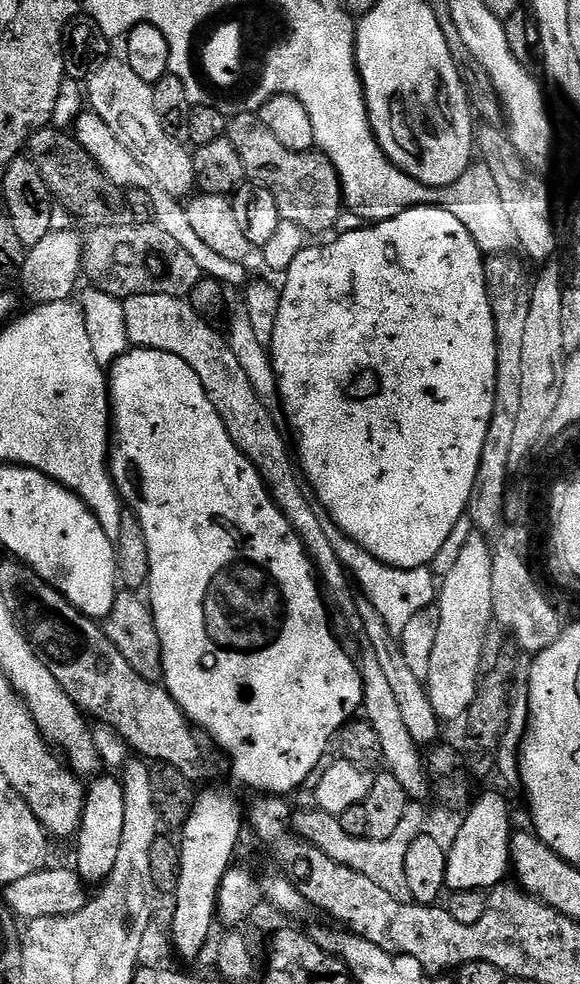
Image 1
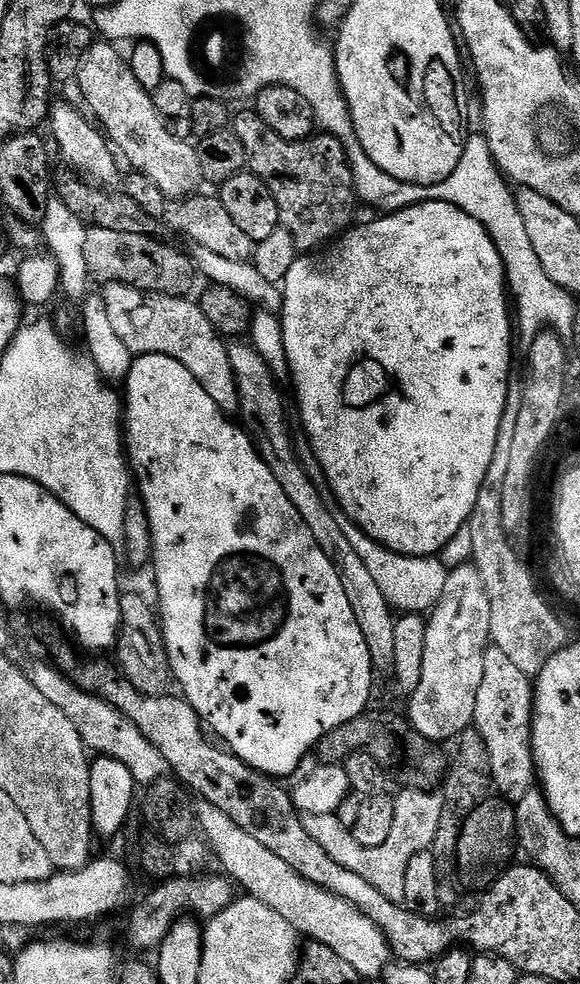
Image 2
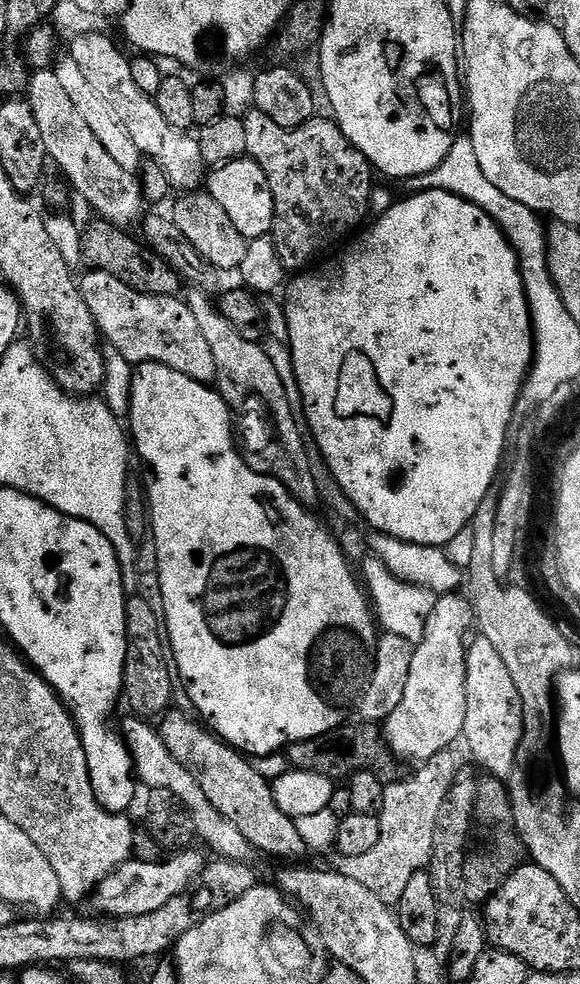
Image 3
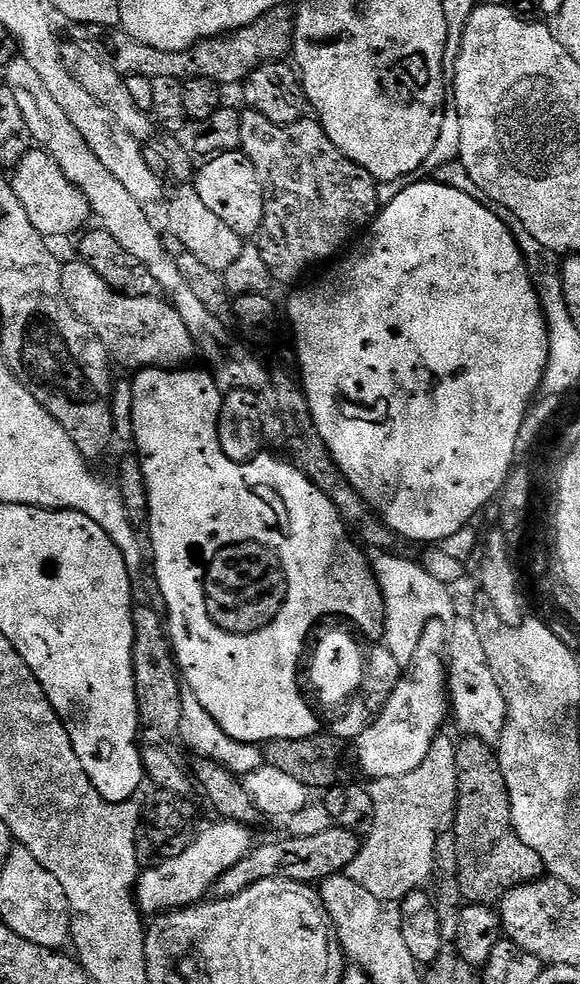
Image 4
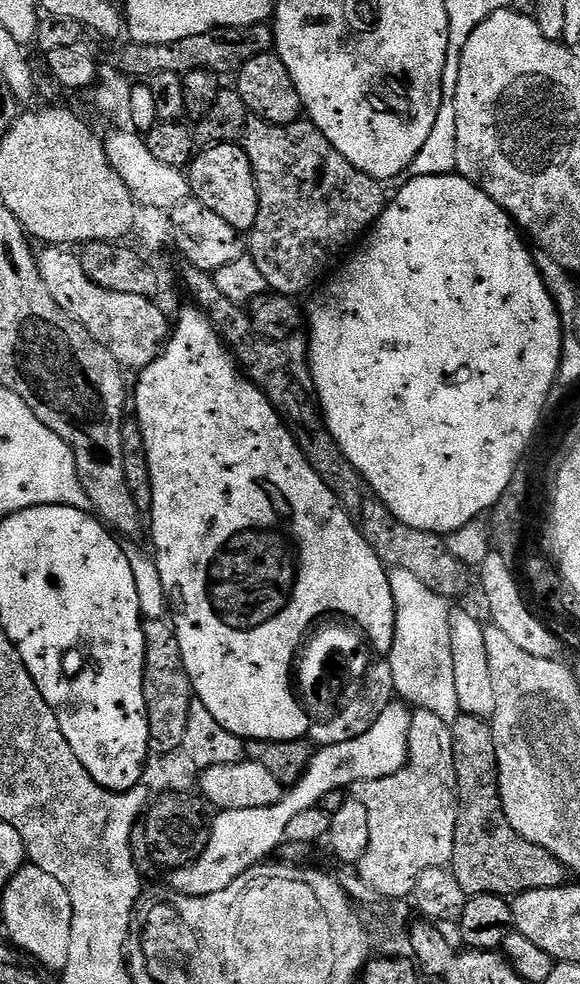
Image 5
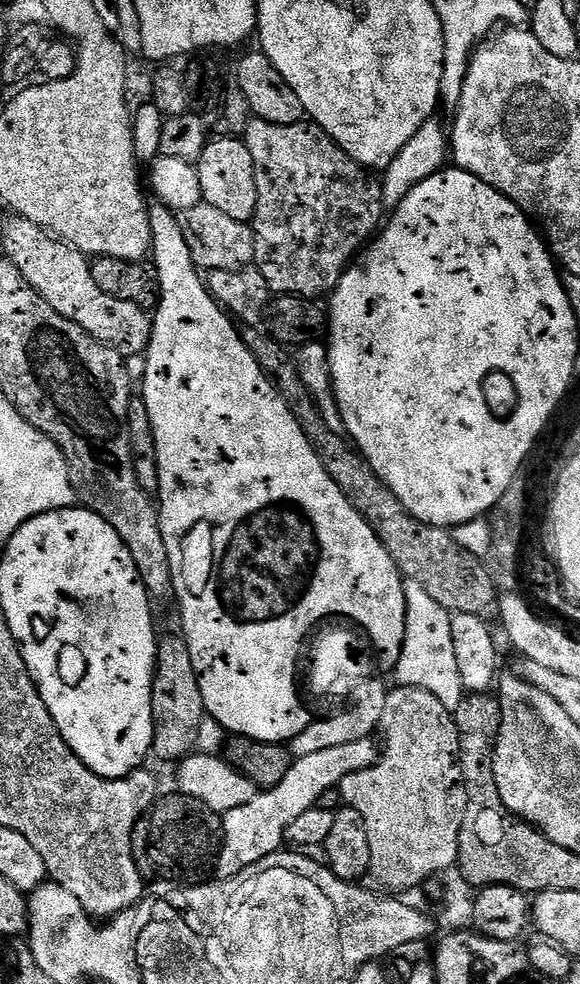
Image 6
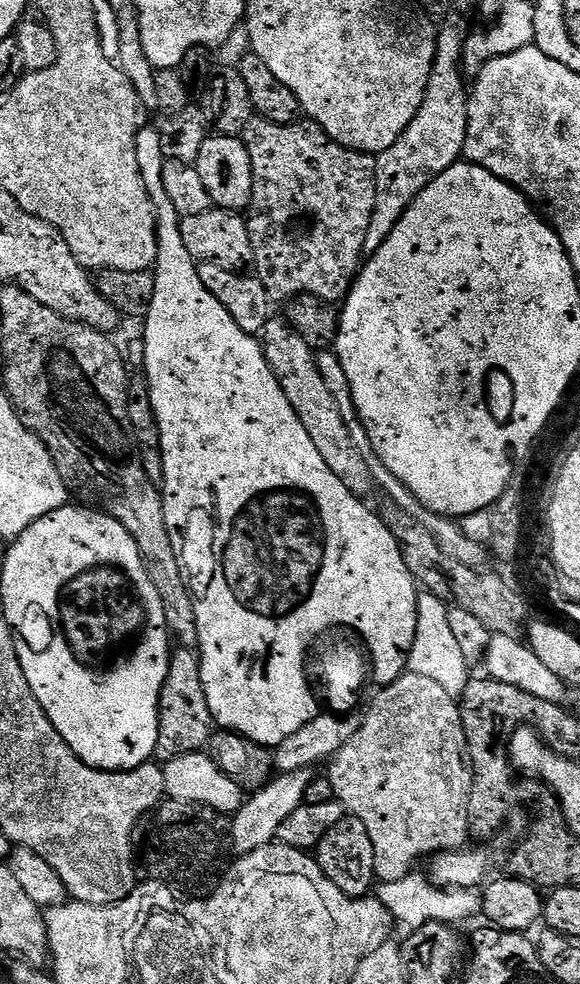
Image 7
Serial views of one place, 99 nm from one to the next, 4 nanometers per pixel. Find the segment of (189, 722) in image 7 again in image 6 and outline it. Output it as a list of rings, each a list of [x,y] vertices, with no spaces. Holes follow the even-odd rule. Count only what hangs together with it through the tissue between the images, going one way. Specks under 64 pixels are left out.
[[[161,635],[156,641],[156,673],[152,679],[154,734],[151,755],[173,762],[184,760],[195,749],[198,728],[205,717],[200,677],[196,675],[194,662],[190,662],[190,650],[183,635]]]

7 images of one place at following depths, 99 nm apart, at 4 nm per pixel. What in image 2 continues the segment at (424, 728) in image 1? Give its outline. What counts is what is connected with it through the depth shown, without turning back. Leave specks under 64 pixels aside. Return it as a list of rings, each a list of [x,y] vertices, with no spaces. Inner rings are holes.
[[[244,342],[233,343],[228,349],[228,354],[240,395],[239,415],[244,415],[243,423],[258,437],[258,448],[268,461],[268,468],[282,486],[286,498],[290,498],[294,510],[298,510],[302,522],[306,522],[310,534],[314,534],[314,542],[318,542],[318,546],[322,546],[322,550],[332,559],[338,578],[342,578],[342,590],[346,590],[346,599],[354,610],[354,618],[358,618],[362,638],[366,640],[366,646],[370,650],[373,669],[377,673],[387,673],[394,662],[394,626],[397,622],[394,610],[386,602],[382,590],[378,590],[378,582],[374,582],[370,570],[366,570],[366,566],[363,565],[362,558],[358,558],[350,542],[346,542],[346,534],[338,530],[337,513],[331,512],[324,505],[319,490],[312,485],[311,478],[296,461],[296,448],[292,445],[291,434],[288,433],[288,420],[284,417],[284,400],[280,397],[281,385],[272,376],[267,362]]]

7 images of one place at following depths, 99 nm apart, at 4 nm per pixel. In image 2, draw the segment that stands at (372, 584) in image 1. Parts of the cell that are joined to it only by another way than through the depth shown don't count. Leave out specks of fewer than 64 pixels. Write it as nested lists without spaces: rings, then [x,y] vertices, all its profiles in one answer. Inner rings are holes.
[[[337,515],[338,530],[346,534],[346,542],[354,548],[354,554],[362,558],[366,570],[370,570],[374,582],[378,582],[378,590],[389,606],[400,614],[428,614],[435,608],[438,598],[442,598],[442,590],[446,590],[446,578],[449,569],[441,564],[436,556],[403,556],[376,540],[370,539],[360,528],[357,528],[347,516]]]

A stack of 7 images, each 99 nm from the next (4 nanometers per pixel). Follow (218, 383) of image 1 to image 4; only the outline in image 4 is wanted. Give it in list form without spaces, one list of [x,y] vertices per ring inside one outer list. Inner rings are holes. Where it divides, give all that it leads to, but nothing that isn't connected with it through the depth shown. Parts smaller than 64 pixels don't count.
[[[73,258],[69,264],[61,267],[62,288],[70,306],[88,323],[102,338],[102,342],[108,347],[112,359],[117,365],[125,364],[131,370],[143,370],[146,368],[179,369],[187,365],[192,355],[197,355],[198,349],[190,330],[186,330],[186,322],[182,322],[182,314],[167,299],[160,296],[128,296],[125,292],[118,292],[102,279],[89,264],[79,258]]]

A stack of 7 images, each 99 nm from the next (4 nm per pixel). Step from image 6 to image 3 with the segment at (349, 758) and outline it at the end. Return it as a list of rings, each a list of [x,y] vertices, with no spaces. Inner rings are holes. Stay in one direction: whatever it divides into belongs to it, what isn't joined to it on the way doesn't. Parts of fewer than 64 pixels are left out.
[[[444,594],[437,599],[433,612],[426,622],[424,638],[415,645],[402,702],[398,702],[398,708],[394,710],[394,714],[390,714],[387,720],[383,721],[382,732],[386,737],[386,743],[391,752],[401,761],[429,760],[434,758],[434,754],[449,751],[453,747],[451,744],[461,739],[466,716],[466,641],[470,636],[468,631],[473,631],[474,628],[472,606],[463,595],[461,596]],[[177,851],[173,860],[161,858],[155,864],[142,862],[130,858],[121,864],[115,872],[111,872],[102,883],[97,886],[94,901],[101,908],[103,915],[108,918],[121,916],[137,916],[138,914],[151,914],[161,906],[166,906],[170,898],[178,898],[178,894],[187,892],[192,880],[203,871],[206,865],[205,853]]]

